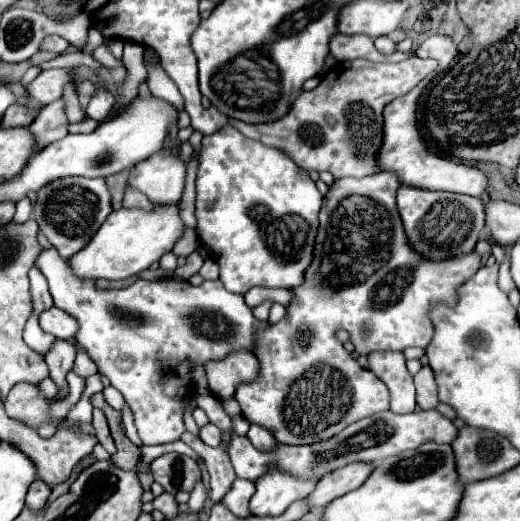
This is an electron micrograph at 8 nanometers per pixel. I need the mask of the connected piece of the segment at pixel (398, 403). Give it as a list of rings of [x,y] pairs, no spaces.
[[[372,352],[368,368],[388,386],[392,398],[392,412],[414,412],[414,384],[402,352]]]

